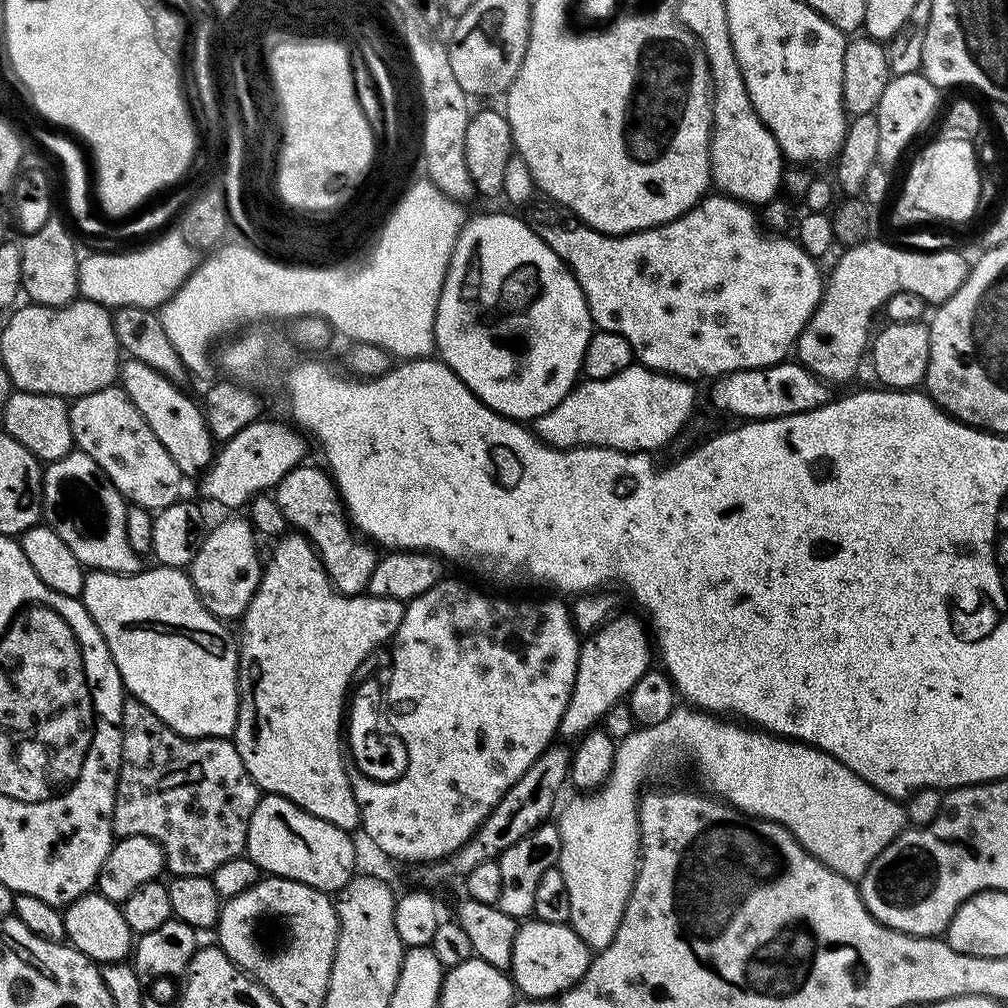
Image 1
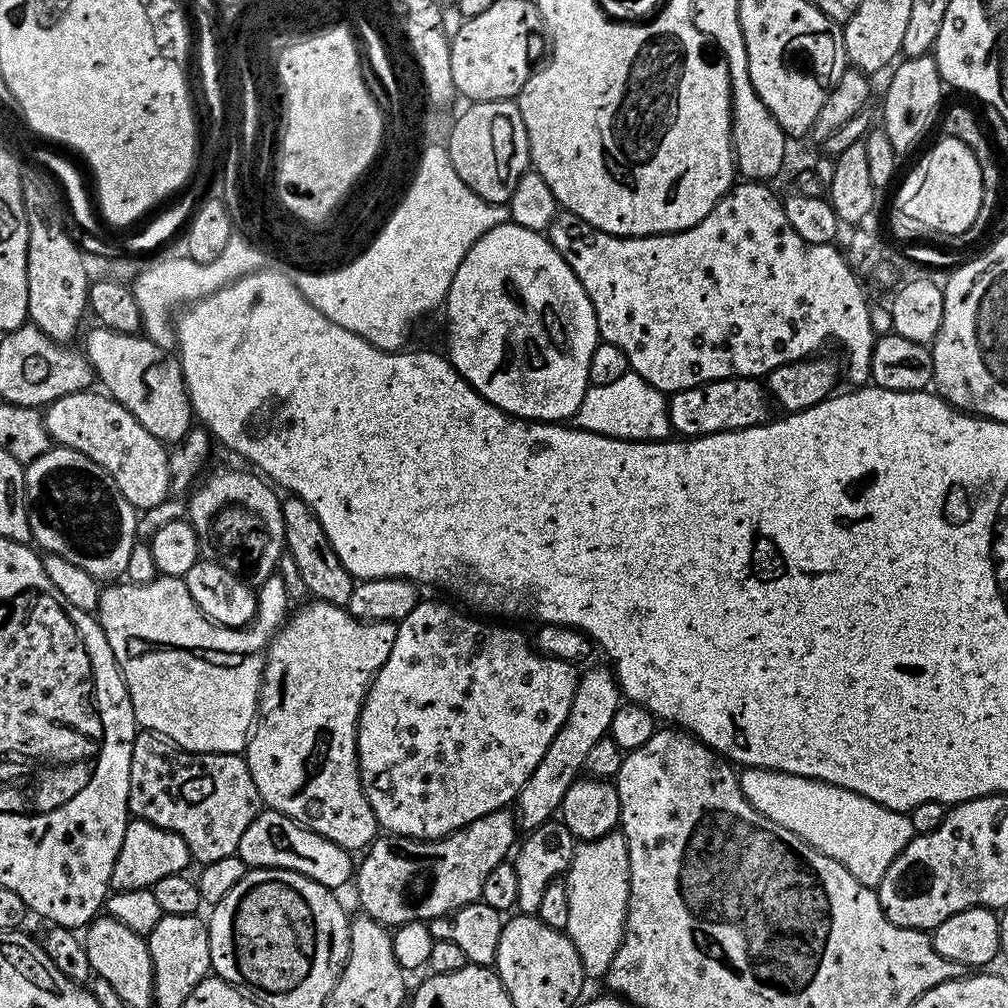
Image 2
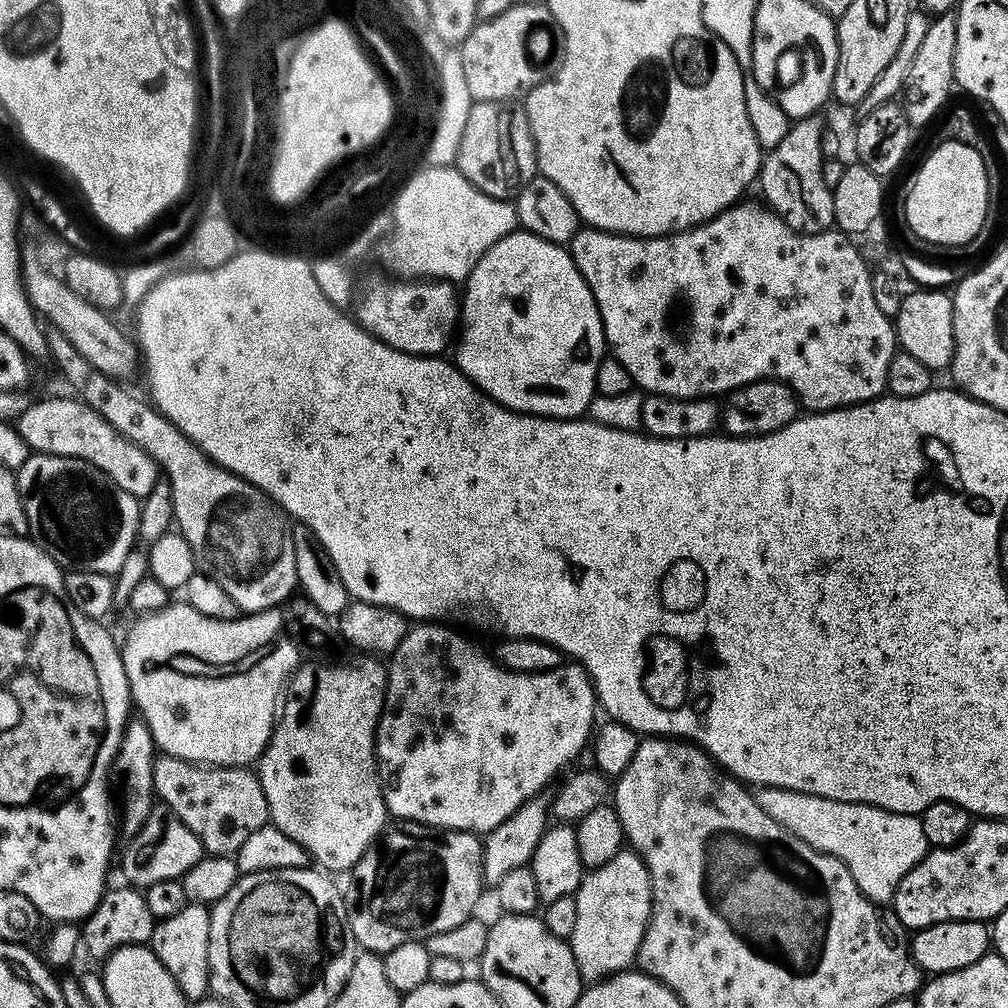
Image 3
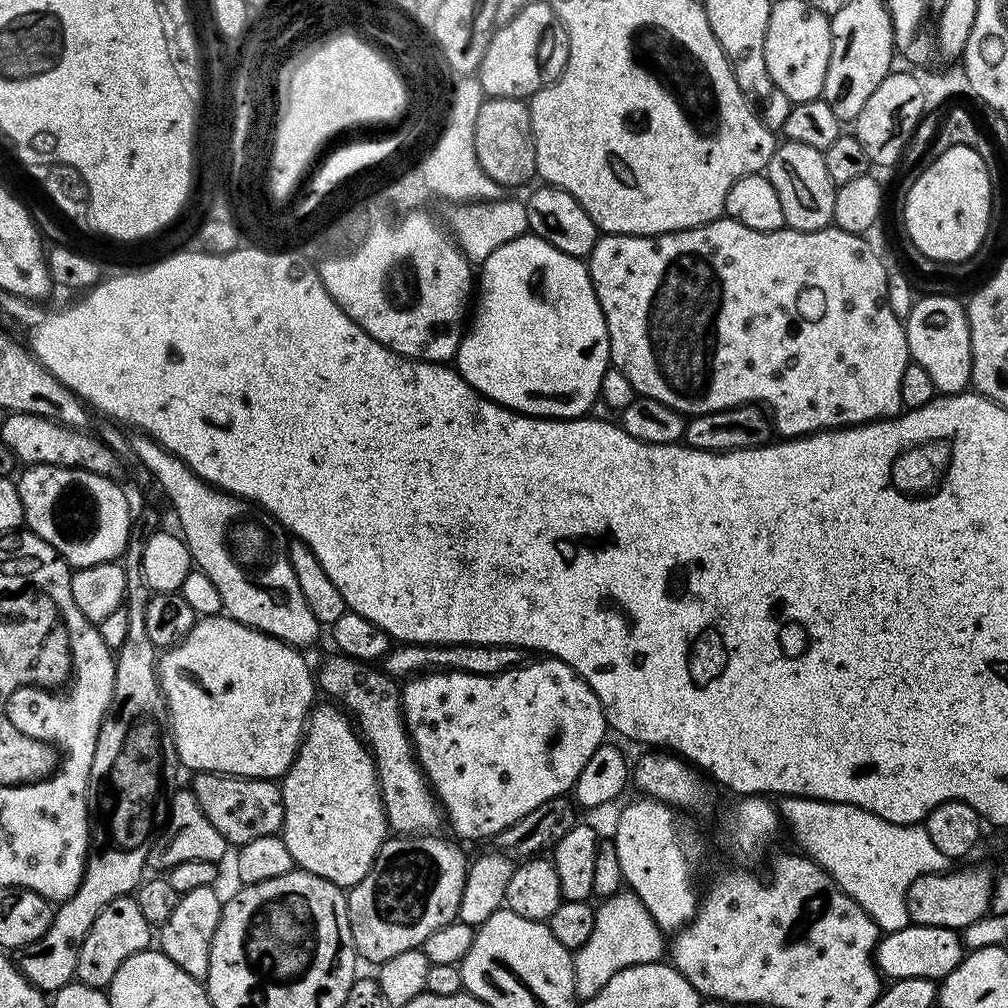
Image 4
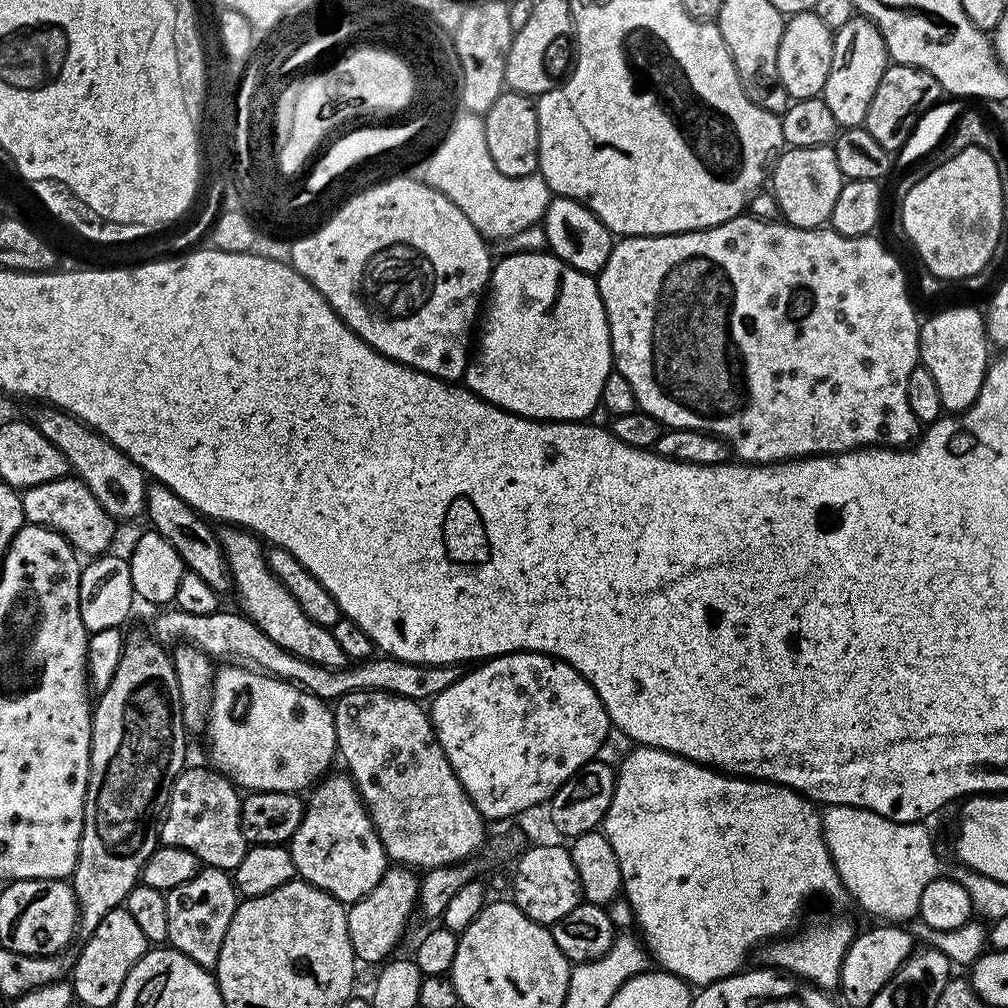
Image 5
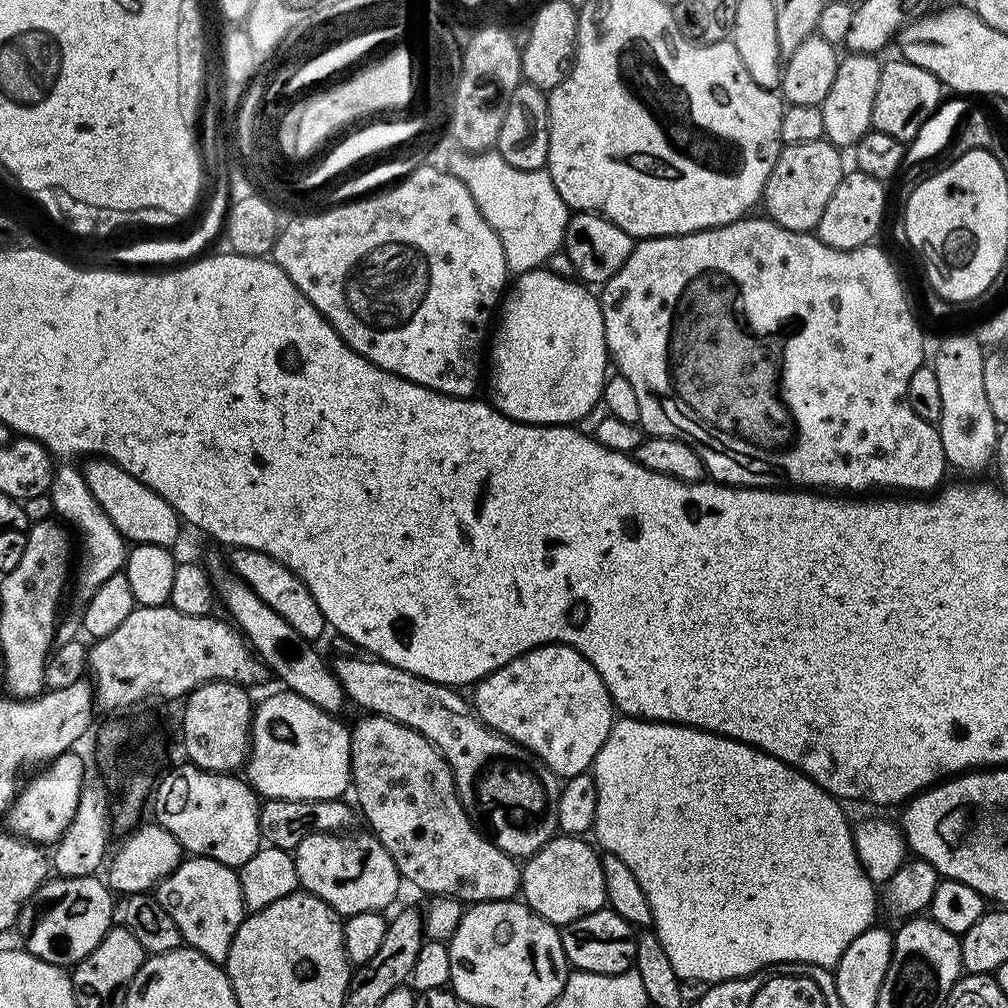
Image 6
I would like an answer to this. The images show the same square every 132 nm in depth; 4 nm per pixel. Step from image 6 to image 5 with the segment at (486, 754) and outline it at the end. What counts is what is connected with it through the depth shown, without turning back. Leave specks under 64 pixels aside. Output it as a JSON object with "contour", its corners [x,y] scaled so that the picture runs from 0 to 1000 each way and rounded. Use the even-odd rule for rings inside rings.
{"contour":[[[226,522],[221,526],[223,528],[219,527],[216,533],[226,557],[229,582],[238,594],[237,602],[241,610],[252,616],[268,633],[272,633],[276,641],[291,647],[296,653],[307,655],[320,663],[342,662],[341,646],[339,641],[335,641],[335,637],[331,637],[329,625],[312,618],[296,601],[292,589],[288,589],[288,585],[284,585],[284,581],[280,581],[280,577],[268,565],[263,541],[241,524]]]}

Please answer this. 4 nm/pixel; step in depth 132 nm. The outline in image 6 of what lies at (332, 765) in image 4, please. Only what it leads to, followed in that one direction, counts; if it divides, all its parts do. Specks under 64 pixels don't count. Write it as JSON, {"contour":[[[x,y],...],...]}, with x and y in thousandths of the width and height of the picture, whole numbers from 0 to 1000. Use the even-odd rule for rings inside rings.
{"contour":[[[313,825],[296,835],[292,852],[298,881],[310,889],[319,891],[319,895],[323,895],[341,911],[360,905],[380,906],[381,901],[392,895],[397,885],[397,864],[393,861],[391,851],[383,847],[372,829],[345,828],[349,827]]]}

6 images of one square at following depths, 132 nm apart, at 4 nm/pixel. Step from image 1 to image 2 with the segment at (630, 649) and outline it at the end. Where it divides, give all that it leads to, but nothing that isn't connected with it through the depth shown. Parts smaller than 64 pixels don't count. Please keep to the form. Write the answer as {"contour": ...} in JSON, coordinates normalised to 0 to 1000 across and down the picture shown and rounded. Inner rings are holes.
{"contour":[[[606,662],[587,663],[580,671],[578,668],[572,674],[569,696],[565,696],[565,708],[562,716],[558,716],[554,728],[550,728],[550,736],[546,736],[542,748],[538,748],[538,756],[530,760],[530,768],[526,768],[522,780],[518,780],[516,789],[510,795],[517,822],[527,823],[538,819],[555,807],[556,797],[562,791],[563,784],[579,766],[581,748],[585,748],[593,732],[604,729],[606,714],[616,697],[615,680]]]}

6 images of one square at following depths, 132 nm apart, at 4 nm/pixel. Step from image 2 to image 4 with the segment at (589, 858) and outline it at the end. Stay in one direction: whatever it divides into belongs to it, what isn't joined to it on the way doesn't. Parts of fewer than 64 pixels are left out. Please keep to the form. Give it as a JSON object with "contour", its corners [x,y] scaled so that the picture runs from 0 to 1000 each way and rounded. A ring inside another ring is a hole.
{"contour":[[[616,883],[603,892],[596,892],[591,901],[589,923],[585,923],[585,935],[570,941],[567,949],[571,967],[571,986],[576,993],[584,992],[609,966],[634,956],[649,956],[661,944],[661,929],[645,911],[645,903],[626,883]]]}

